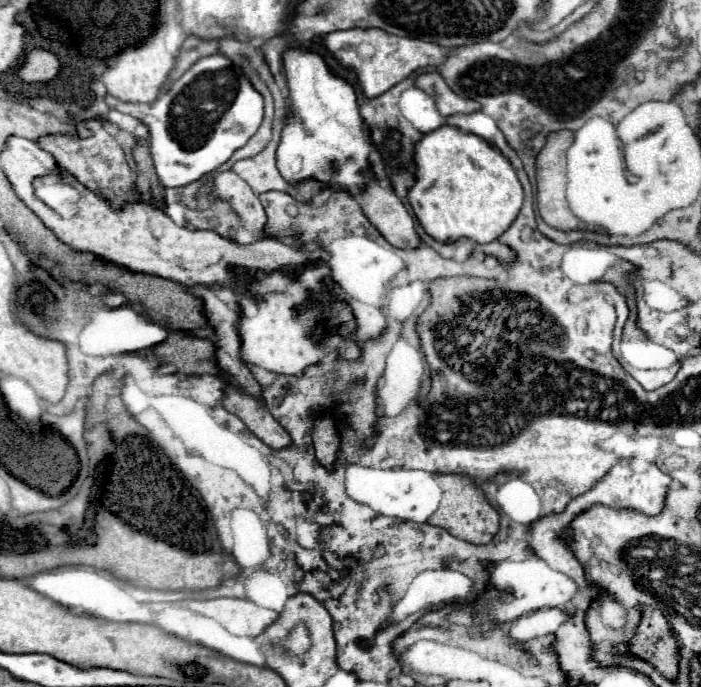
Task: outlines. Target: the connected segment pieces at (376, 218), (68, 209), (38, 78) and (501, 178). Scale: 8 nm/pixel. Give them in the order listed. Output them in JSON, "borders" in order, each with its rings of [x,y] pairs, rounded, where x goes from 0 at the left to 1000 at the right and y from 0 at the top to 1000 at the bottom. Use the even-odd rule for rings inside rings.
{"borders":[[[[531,262],[516,279],[516,306],[539,338],[565,361],[593,364],[602,352],[591,335],[591,320],[562,279]]],[[[74,256],[51,262],[49,274],[51,274],[51,285],[57,291],[63,291],[80,309],[86,309],[91,314],[100,314],[106,309],[106,300],[108,300],[108,291],[111,291],[108,274],[86,268]]],[[[46,73],[34,82],[26,103],[27,112],[44,122],[80,122],[80,111],[88,111],[88,90],[74,76],[66,73]],[[63,93],[63,96],[60,96]]],[[[628,183],[611,192],[593,210],[593,268],[582,279],[608,341],[625,352],[650,352],[670,346],[679,355],[710,349],[736,320],[745,303],[745,271],[725,230],[693,204],[662,195],[645,183]]]]}

